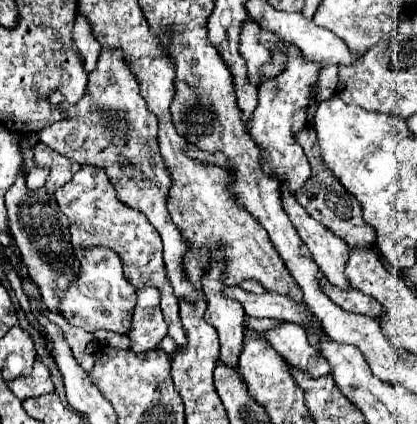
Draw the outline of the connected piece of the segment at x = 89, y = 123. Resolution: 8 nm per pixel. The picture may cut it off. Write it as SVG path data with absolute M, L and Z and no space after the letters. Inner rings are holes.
M101 51L97 69L89 73L89 83L85 91L87 93L83 95L83 99L79 99L75 105L65 103L61 107L61 111L65 111L65 119L37 133L41 143L51 147L53 151L59 151L67 159L77 161L79 165L101 167L111 179L117 197L125 205L141 211L161 235L167 277L175 289L177 299L185 303L201 301L201 293L191 285L185 269L181 267L183 257L187 253L187 245L181 239L177 227L173 227L173 221L169 219L169 211L165 207L165 191L169 191L169 173L165 171L165 163L161 161L157 145L157 117L147 109L145 99L139 95L139 85L129 67L123 63L121 51ZM133 147L137 157L131 157ZM71 151L77 157L71 157ZM119 155L125 157L125 165L119 163Z

